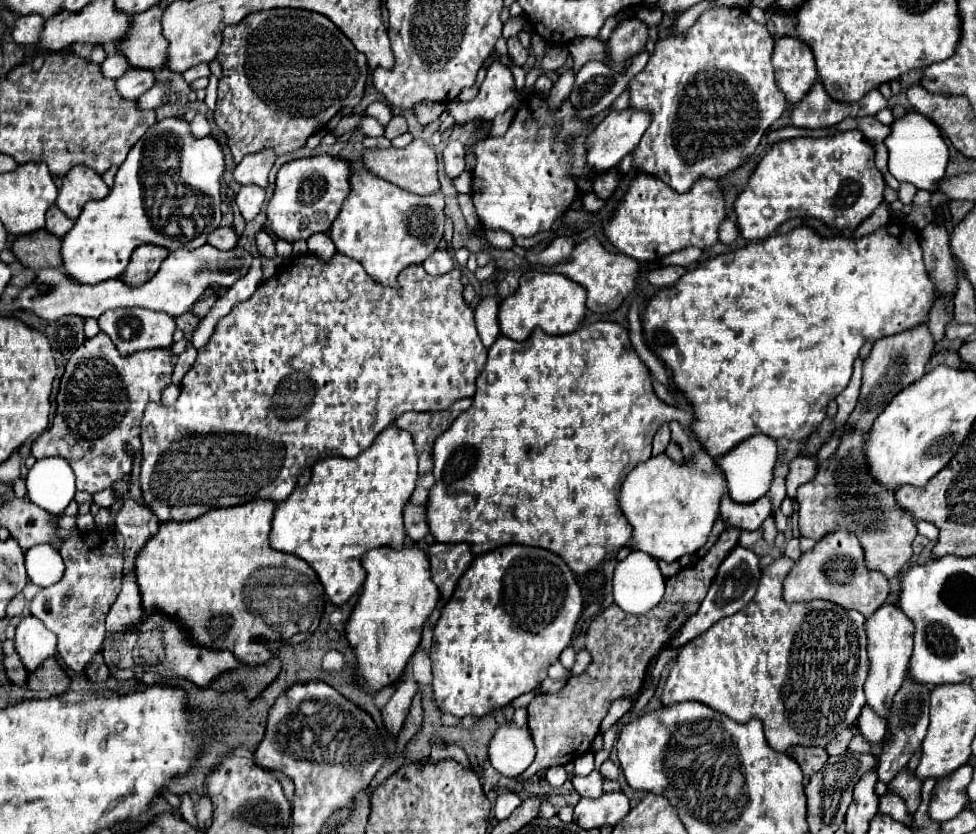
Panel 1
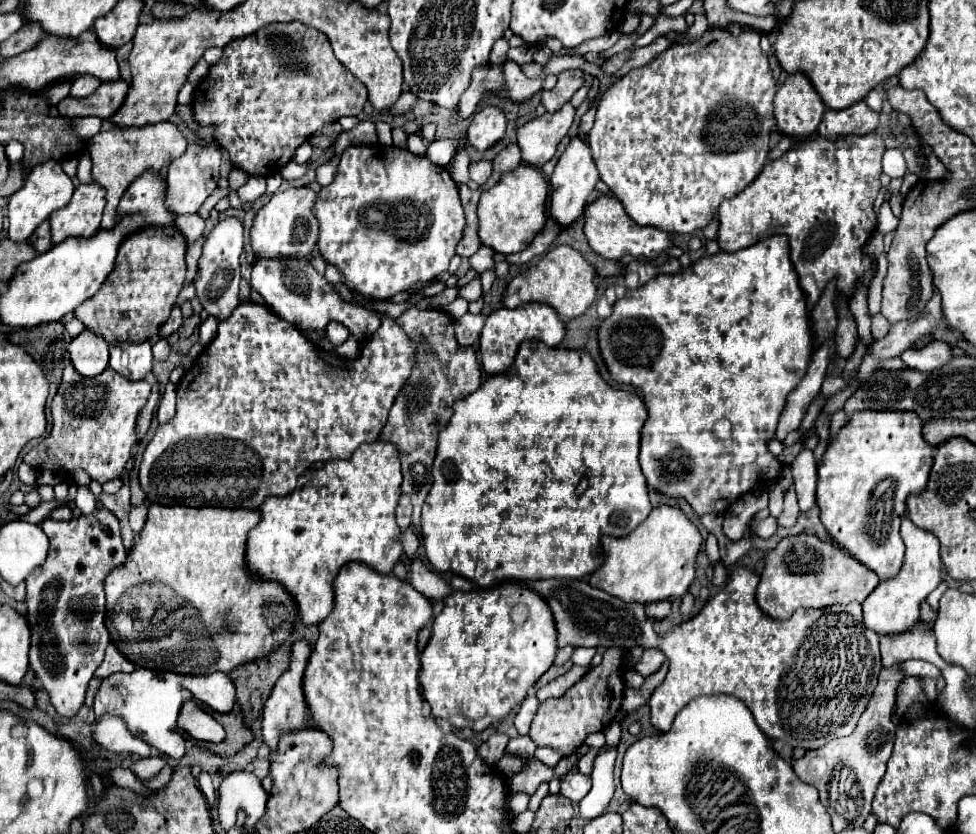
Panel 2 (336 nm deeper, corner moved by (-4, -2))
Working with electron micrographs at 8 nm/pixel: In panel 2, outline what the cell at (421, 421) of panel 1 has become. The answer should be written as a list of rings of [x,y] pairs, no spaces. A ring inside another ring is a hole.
[[[409,309],[405,311],[399,319],[401,327],[413,337],[413,333],[417,335],[425,335],[425,339],[429,341],[429,349],[427,353],[419,353],[419,363],[417,367],[413,369],[411,377],[407,379],[407,385],[403,387],[403,391],[397,395],[391,411],[389,411],[389,419],[387,419],[387,425],[381,429],[381,435],[379,439],[383,441],[391,441],[399,447],[399,453],[401,453],[401,471],[403,471],[403,485],[401,485],[401,491],[405,495],[411,497],[411,503],[413,503],[413,529],[415,533],[421,537],[421,507],[425,503],[425,497],[429,495],[431,491],[431,465],[433,465],[433,459],[435,459],[435,451],[437,451],[437,439],[439,439],[439,433],[441,429],[449,423],[451,415],[453,415],[453,403],[457,399],[463,399],[467,397],[469,393],[473,393],[475,389],[479,389],[481,385],[481,379],[483,379],[483,369],[481,369],[481,363],[477,359],[477,351],[475,347],[463,347],[457,343],[455,339],[455,333],[453,333],[453,319],[443,311],[443,309]]]

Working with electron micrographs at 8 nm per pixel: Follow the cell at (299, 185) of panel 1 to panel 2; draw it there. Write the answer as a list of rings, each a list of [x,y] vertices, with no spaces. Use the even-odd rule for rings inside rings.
[[[309,187],[279,191],[267,205],[259,209],[251,227],[251,245],[257,257],[307,257],[317,247],[319,227],[313,215],[317,193]]]

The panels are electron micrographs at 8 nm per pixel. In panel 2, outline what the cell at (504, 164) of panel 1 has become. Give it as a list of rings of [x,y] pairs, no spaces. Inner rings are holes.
[[[519,165],[517,169],[505,173],[497,185],[481,195],[479,201],[479,239],[483,245],[495,249],[497,253],[517,253],[537,237],[537,233],[545,227],[547,221],[547,195],[549,185],[545,177],[529,167]]]

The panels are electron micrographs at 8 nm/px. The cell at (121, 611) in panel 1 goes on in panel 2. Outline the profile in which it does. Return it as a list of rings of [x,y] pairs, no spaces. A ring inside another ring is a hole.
[[[109,643],[107,645],[107,649],[105,649],[105,659],[103,659],[103,663],[99,665],[99,669],[97,669],[97,677],[101,677],[101,679],[105,679],[105,677],[109,677],[111,673],[117,673],[117,671],[123,671],[123,673],[131,673],[135,669],[135,665],[129,661],[129,659],[125,659],[125,655],[113,645],[113,643]]]

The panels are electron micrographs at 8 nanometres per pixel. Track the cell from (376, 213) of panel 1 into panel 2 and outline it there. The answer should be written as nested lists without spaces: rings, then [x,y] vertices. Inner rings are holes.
[[[383,145],[349,147],[343,151],[333,183],[317,193],[313,213],[319,219],[319,253],[341,269],[347,287],[375,299],[389,299],[401,291],[411,291],[417,283],[433,281],[439,273],[447,271],[465,227],[457,183],[447,169],[407,149]]]

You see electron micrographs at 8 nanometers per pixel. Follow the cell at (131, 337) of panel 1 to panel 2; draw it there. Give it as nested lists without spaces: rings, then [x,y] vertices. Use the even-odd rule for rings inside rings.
[[[115,341],[109,345],[109,367],[121,373],[123,377],[137,381],[143,379],[153,369],[153,353],[151,343],[127,343],[127,341]]]

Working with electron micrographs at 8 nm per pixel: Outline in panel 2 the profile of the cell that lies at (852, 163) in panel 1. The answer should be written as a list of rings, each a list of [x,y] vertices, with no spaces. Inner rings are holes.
[[[871,133],[871,135],[861,135],[861,137],[837,137],[837,141],[825,139],[825,137],[813,137],[813,139],[809,139],[809,141],[799,143],[797,147],[789,149],[789,151],[783,153],[779,159],[767,161],[767,163],[765,163],[765,169],[759,173],[759,177],[757,177],[757,181],[753,181],[753,185],[749,185],[747,189],[743,189],[737,197],[733,197],[733,199],[729,199],[729,201],[723,201],[723,205],[719,207],[719,221],[721,221],[721,225],[719,225],[719,235],[717,235],[719,247],[721,247],[723,251],[731,251],[731,253],[733,253],[733,251],[745,249],[747,245],[753,245],[753,243],[761,241],[763,237],[777,235],[777,233],[787,235],[787,237],[789,237],[789,247],[791,247],[791,261],[793,261],[793,267],[795,267],[795,271],[797,271],[797,275],[799,275],[799,283],[801,283],[801,287],[803,287],[803,291],[805,291],[805,295],[807,295],[809,309],[813,309],[813,305],[817,303],[821,291],[825,289],[825,285],[827,285],[827,281],[829,281],[831,277],[837,277],[837,291],[845,293],[845,295],[849,297],[849,295],[853,293],[853,289],[855,289],[855,281],[857,281],[857,279],[861,279],[863,285],[869,285],[869,281],[871,281],[873,275],[877,273],[877,265],[875,265],[875,263],[865,263],[865,257],[861,255],[861,249],[863,249],[863,245],[871,239],[871,235],[873,235],[873,231],[875,231],[875,223],[877,223],[877,217],[875,217],[875,213],[873,213],[873,203],[875,203],[877,193],[879,193],[879,189],[881,189],[879,177],[881,177],[881,157],[883,157],[883,153],[885,153],[885,143],[883,143],[883,139],[881,139],[879,135],[875,135],[875,133]]]

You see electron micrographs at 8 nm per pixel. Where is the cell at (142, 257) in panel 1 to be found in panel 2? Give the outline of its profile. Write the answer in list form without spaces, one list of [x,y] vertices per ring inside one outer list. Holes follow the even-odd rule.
[[[147,227],[125,239],[117,253],[117,263],[105,285],[97,295],[89,297],[75,309],[75,317],[85,323],[87,329],[99,333],[105,341],[145,341],[159,333],[161,325],[169,319],[169,313],[177,301],[177,293],[183,289],[187,271],[187,241],[177,227]]]

